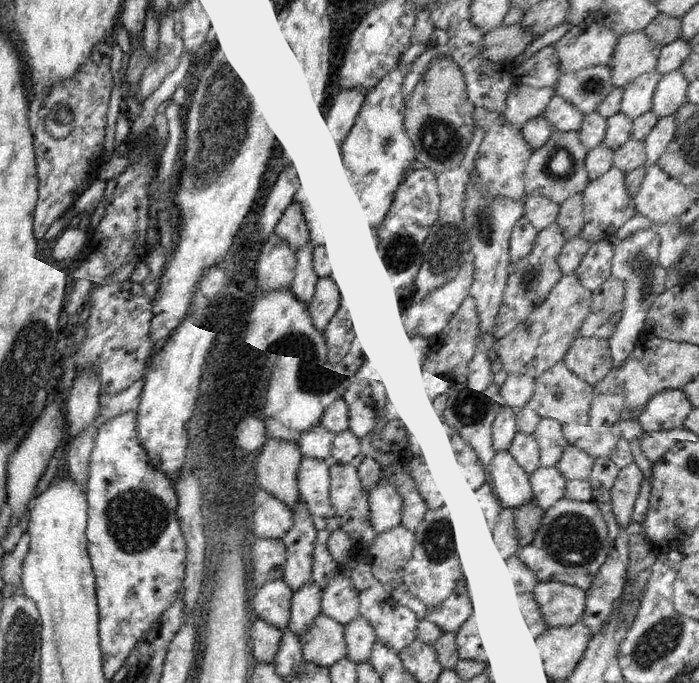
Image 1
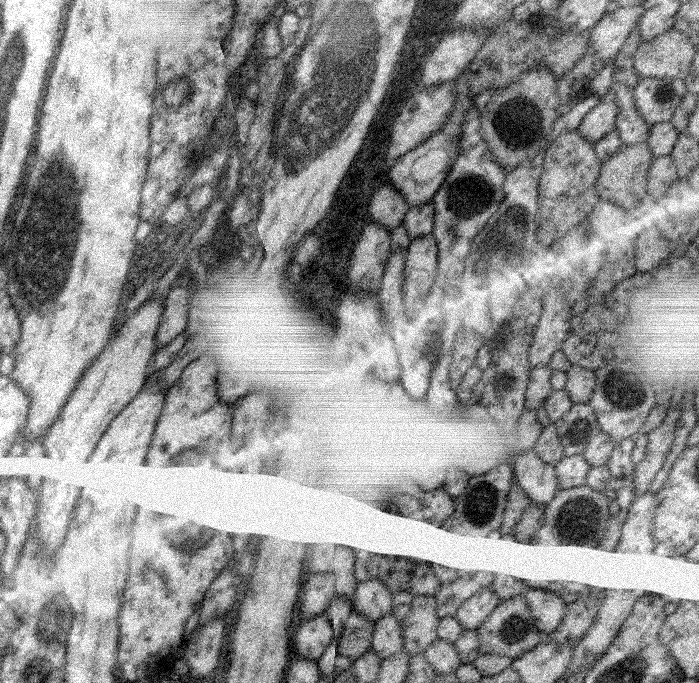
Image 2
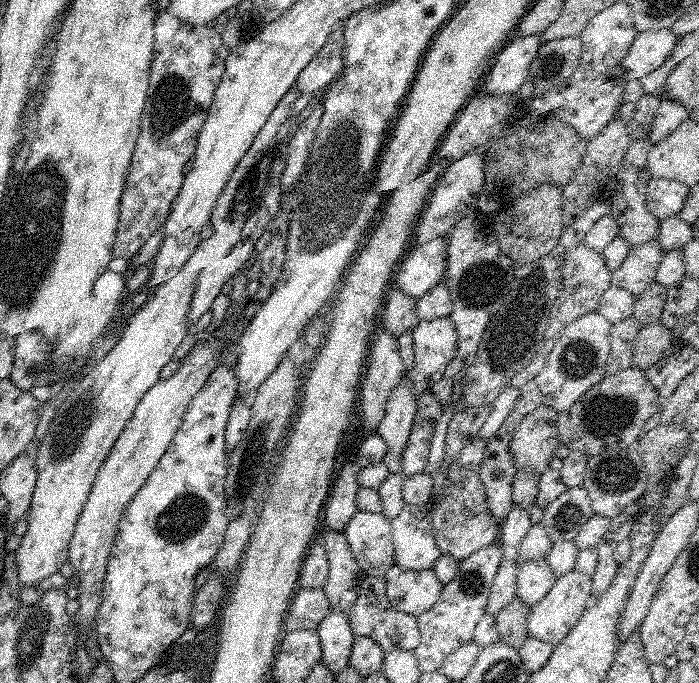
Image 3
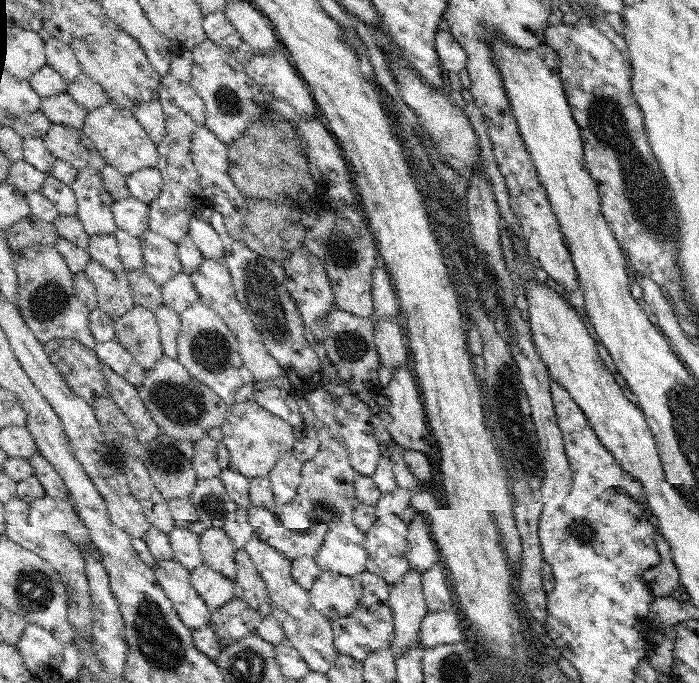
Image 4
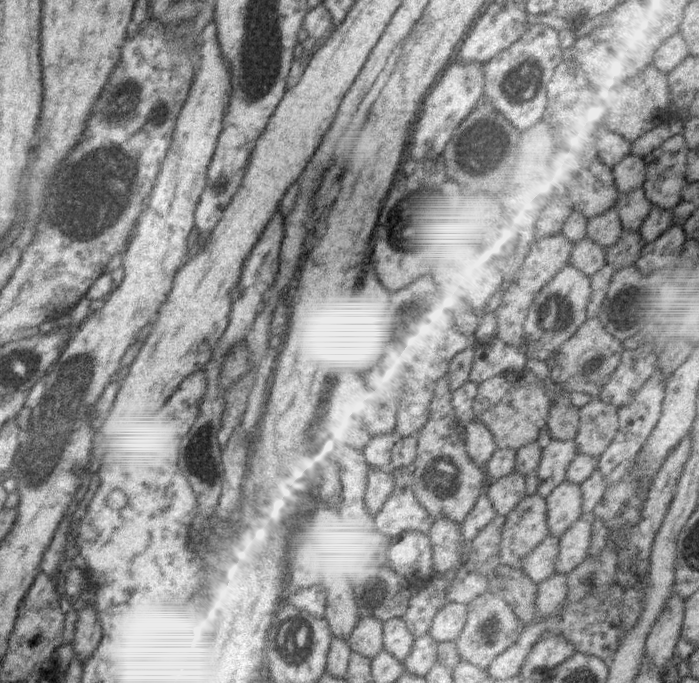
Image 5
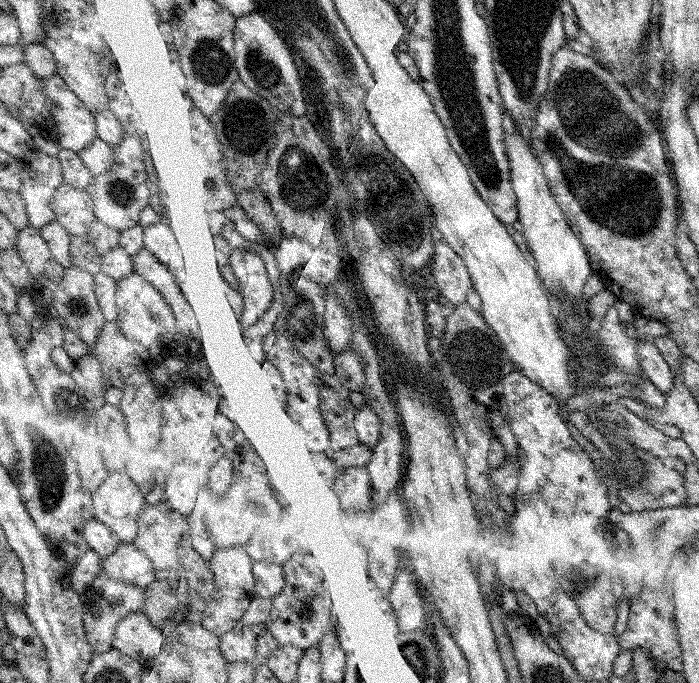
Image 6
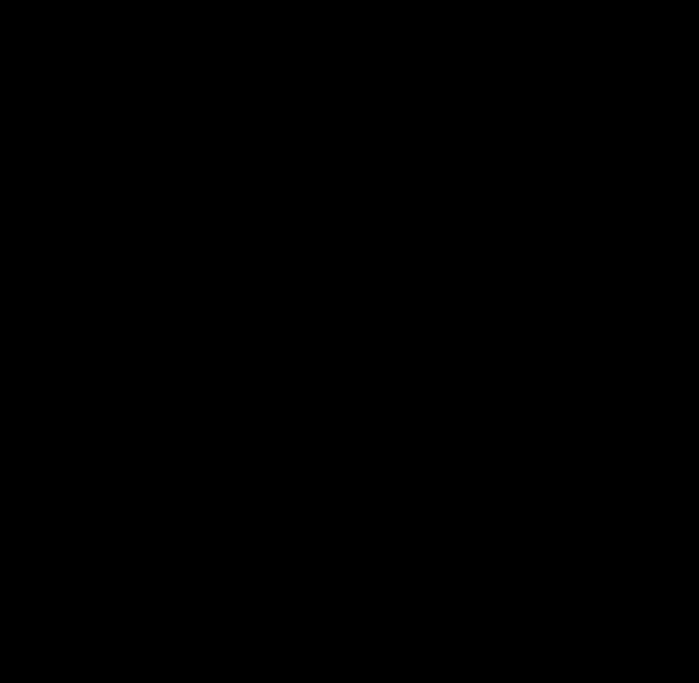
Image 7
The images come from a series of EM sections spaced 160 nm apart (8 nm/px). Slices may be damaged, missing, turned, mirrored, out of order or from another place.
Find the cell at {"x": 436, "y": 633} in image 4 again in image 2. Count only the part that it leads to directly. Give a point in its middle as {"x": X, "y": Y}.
{"x": 318, "y": 589}

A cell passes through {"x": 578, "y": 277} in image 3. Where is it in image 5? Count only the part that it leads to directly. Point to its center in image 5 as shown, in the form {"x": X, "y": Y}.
{"x": 549, "y": 256}

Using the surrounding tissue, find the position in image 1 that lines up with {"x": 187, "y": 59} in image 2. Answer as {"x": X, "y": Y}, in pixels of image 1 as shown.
{"x": 63, "y": 91}

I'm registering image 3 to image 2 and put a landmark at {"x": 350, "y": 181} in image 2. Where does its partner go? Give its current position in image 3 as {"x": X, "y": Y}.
{"x": 363, "y": 263}

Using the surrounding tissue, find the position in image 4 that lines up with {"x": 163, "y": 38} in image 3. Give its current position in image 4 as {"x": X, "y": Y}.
{"x": 619, "y": 43}

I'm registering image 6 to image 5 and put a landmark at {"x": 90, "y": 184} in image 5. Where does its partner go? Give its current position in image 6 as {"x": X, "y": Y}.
{"x": 616, "y": 188}

